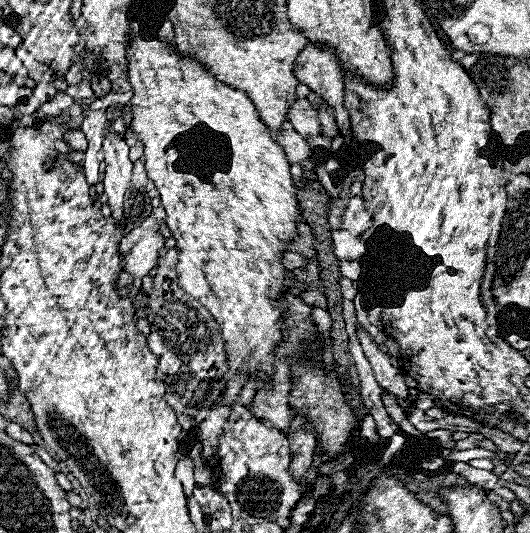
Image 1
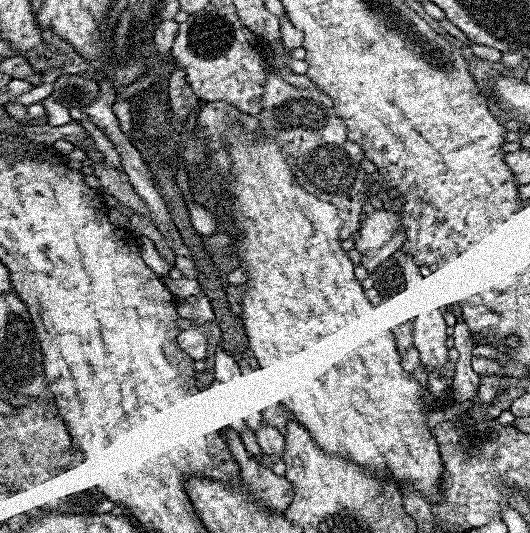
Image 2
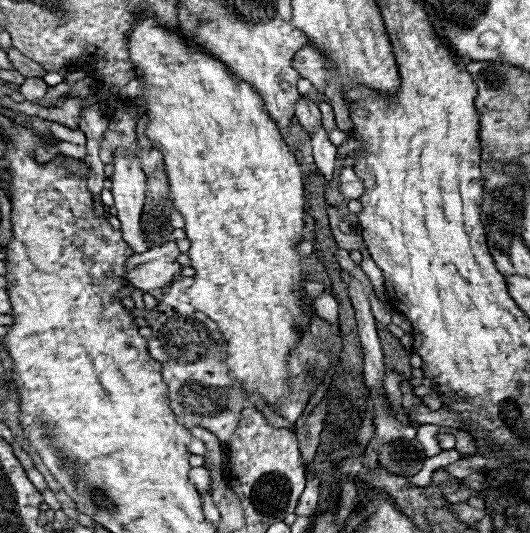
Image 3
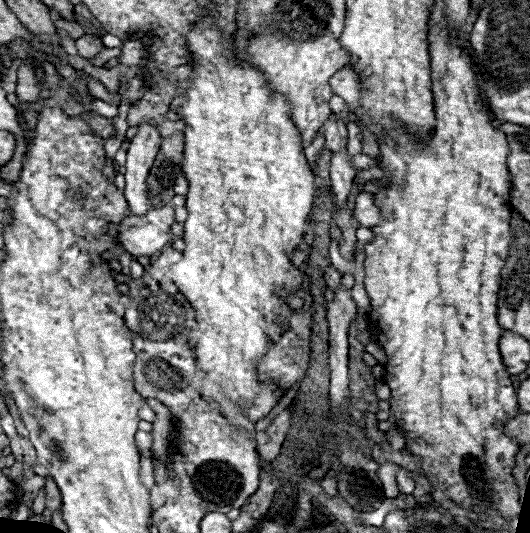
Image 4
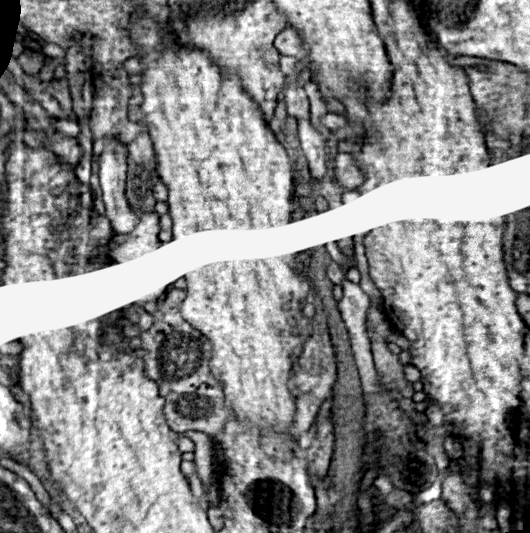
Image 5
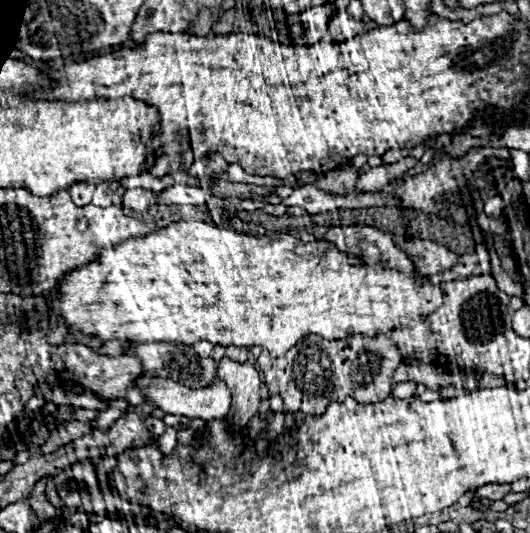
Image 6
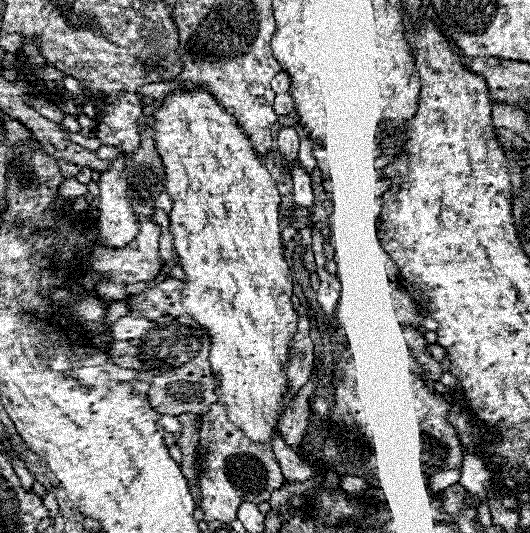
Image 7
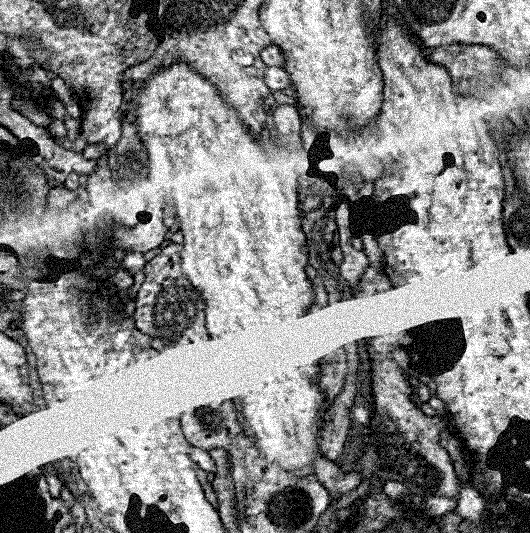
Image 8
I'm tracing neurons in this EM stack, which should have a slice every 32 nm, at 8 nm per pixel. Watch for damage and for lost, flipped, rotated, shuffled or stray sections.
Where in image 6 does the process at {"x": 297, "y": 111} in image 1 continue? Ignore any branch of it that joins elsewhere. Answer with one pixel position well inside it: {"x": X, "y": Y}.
{"x": 139, "y": 198}

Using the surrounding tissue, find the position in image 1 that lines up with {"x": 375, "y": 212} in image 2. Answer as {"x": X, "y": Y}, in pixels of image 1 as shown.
{"x": 140, "y": 275}

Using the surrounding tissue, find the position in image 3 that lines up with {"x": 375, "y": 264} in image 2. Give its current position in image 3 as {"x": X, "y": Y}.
{"x": 166, "y": 247}

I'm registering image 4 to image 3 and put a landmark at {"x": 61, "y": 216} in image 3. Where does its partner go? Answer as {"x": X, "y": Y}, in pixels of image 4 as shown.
{"x": 72, "y": 168}

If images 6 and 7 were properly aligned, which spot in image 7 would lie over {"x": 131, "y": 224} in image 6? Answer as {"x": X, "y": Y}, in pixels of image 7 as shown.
{"x": 264, "y": 136}

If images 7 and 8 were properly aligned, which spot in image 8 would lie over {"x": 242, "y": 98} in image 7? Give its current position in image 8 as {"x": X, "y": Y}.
{"x": 227, "y": 66}

